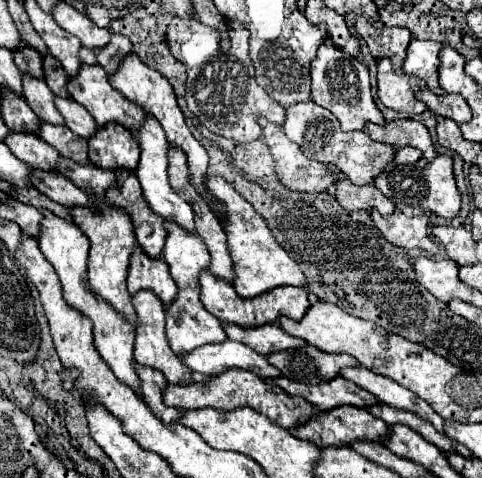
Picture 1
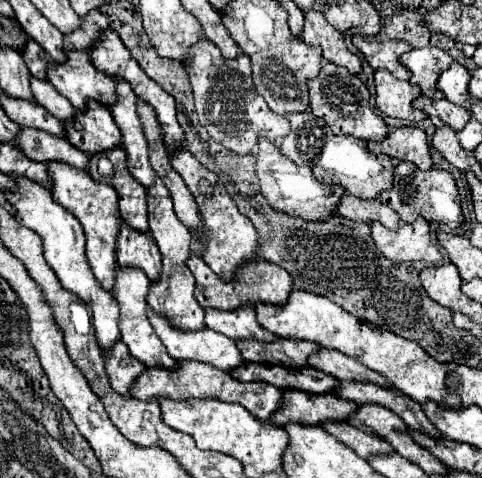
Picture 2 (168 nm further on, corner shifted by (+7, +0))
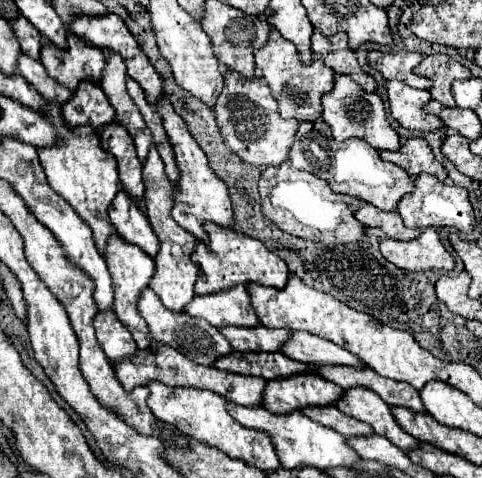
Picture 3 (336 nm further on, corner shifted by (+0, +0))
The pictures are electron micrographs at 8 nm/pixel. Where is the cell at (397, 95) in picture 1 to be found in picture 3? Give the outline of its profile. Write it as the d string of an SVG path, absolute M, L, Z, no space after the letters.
M401 80L387 82L387 98L391 116L411 130L437 130L441 124L439 118L423 112L423 106L431 100L427 90L417 90L407 86Z

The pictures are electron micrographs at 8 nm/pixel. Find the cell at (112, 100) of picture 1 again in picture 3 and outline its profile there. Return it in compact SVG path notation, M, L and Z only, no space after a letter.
M73 34L67 42L67 50L59 50L51 42L43 44L41 62L49 76L65 88L69 88L71 92L77 92L77 86L83 80L99 84L103 68L107 64L105 54L97 48L91 48L89 44L83 44L83 40L79 40Z

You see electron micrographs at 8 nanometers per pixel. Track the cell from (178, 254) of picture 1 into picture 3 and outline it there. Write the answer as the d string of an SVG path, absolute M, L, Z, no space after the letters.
M155 146L149 152L147 158L147 166L143 166L143 182L145 182L145 212L147 218L161 242L161 250L155 256L155 276L149 284L149 288L159 296L159 300L171 310L171 312L185 312L185 306L195 298L195 282L199 276L199 268L191 262L191 254L195 250L197 238L193 234L189 234L187 230L183 230L173 218L171 218L171 210L175 206L173 200L173 186L165 176L163 170L163 160L157 154Z

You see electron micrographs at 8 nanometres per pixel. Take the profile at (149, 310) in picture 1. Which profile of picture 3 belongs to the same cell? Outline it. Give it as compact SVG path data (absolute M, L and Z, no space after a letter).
M117 234L111 236L109 244L107 244L107 266L109 266L109 272L113 276L113 292L115 292L115 314L117 318L123 322L123 326L133 334L139 350L149 350L153 352L153 336L149 332L149 326L147 322L141 318L139 314L139 308L137 308L137 302L139 302L139 296L141 292L149 286L153 274L155 274L155 262L151 256L147 256L141 248L135 248L127 242L123 242Z

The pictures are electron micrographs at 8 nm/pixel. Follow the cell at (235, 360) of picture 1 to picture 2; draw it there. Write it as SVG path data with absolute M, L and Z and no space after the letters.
M152 308L146 310L152 328L156 330L158 338L164 342L168 354L174 360L196 360L196 362L204 362L204 364L212 364L220 370L232 370L240 364L244 364L236 344L232 338L220 334L220 332L212 332L210 328L202 328L200 332L180 332L178 328L172 328L172 324L168 324L168 320L164 320L162 316L156 316L156 312L152 312Z

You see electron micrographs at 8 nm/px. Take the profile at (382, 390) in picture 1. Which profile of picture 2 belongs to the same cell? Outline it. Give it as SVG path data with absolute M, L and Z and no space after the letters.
M318 346L318 348L320 348L320 352L316 352L316 356L312 356L312 360L308 360L308 364L312 368L322 370L322 372L334 376L336 380L372 382L372 384L390 388L390 382L384 376L380 376L378 372L366 368L356 358L340 354L338 350L332 350L332 348L322 348L322 346Z

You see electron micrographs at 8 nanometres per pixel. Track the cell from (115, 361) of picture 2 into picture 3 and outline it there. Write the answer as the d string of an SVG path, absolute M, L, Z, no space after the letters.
M113 310L99 312L95 316L93 324L95 324L95 332L97 332L97 340L101 344L101 350L105 352L105 356L111 364L129 360L137 354L137 344L135 344L131 332L117 320Z

